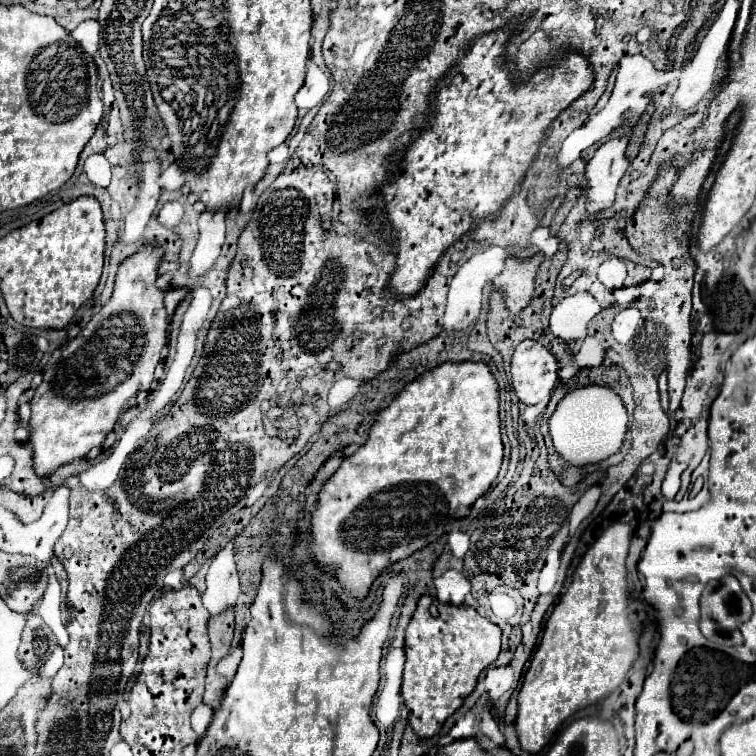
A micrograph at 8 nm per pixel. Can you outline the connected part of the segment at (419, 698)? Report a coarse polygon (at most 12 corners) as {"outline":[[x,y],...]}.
{"outline":[[421,596],[401,696],[421,738],[497,660],[501,628]]}

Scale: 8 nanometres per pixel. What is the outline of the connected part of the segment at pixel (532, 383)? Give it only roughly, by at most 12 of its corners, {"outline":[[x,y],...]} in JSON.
{"outline":[[523,340],[511,358],[517,398],[545,400],[559,364],[537,340]]}

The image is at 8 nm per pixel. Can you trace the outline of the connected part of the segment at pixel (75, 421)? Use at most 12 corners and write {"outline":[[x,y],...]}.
{"outline":[[161,246],[115,276],[31,400],[35,472],[101,446],[171,322]]}

